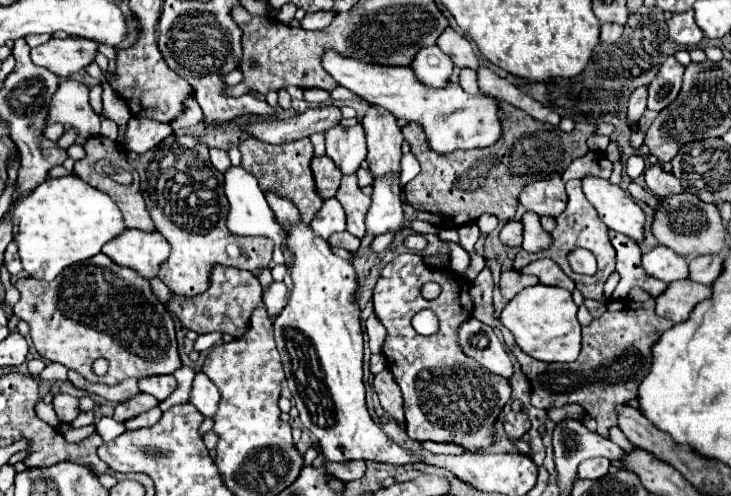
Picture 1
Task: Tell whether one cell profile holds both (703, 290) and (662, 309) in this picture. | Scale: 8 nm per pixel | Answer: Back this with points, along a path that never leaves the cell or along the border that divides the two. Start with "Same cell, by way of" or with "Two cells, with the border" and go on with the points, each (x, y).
Same cell, by way of (681, 304)

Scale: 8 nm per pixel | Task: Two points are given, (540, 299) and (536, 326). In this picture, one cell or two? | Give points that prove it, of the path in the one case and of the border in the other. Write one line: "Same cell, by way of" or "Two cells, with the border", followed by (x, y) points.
Same cell, by way of (527, 304), (533, 328)

